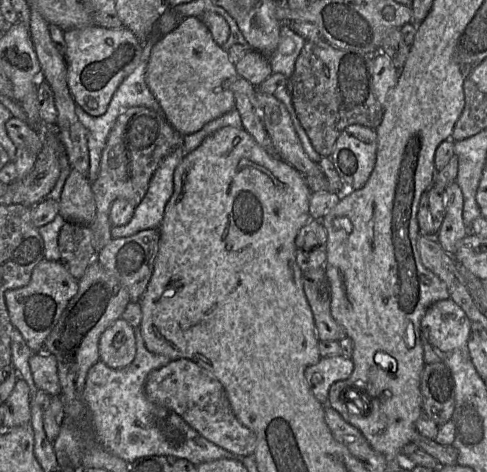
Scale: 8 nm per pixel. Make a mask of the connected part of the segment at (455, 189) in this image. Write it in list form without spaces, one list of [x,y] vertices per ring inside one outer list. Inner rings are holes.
[[[456,181],[446,186],[445,193],[445,216],[436,233],[436,238],[448,254],[454,255],[457,244],[468,234],[468,227],[465,225],[462,217],[462,190]]]

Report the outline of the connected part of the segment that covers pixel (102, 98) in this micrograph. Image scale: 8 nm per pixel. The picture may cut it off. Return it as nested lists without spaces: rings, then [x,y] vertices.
[[[88,25],[64,31],[64,39],[70,93],[75,103],[89,115],[101,116],[107,111],[118,86],[138,66],[143,45],[135,34],[125,27],[105,28]]]

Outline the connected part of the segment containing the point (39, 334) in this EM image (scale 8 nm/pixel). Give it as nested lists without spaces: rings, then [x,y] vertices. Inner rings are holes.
[[[42,259],[35,266],[26,286],[5,292],[5,302],[9,318],[14,328],[22,334],[33,353],[44,352],[43,345],[57,324],[69,301],[78,292],[79,280],[74,278],[60,261]]]

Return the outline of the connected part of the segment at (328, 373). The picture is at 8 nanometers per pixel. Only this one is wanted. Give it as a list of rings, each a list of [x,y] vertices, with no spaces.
[[[342,355],[321,357],[320,360],[305,369],[305,380],[314,397],[327,405],[331,385],[347,379],[354,368],[351,358]]]

